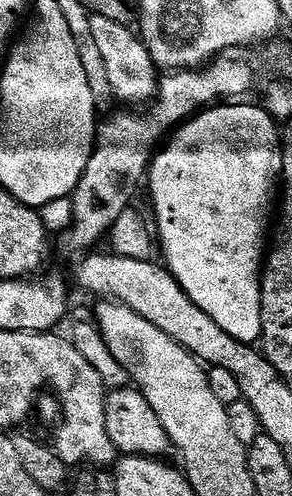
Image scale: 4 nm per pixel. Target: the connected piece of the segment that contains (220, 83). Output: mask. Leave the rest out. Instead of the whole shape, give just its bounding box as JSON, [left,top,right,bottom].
[64,55,258,251]

